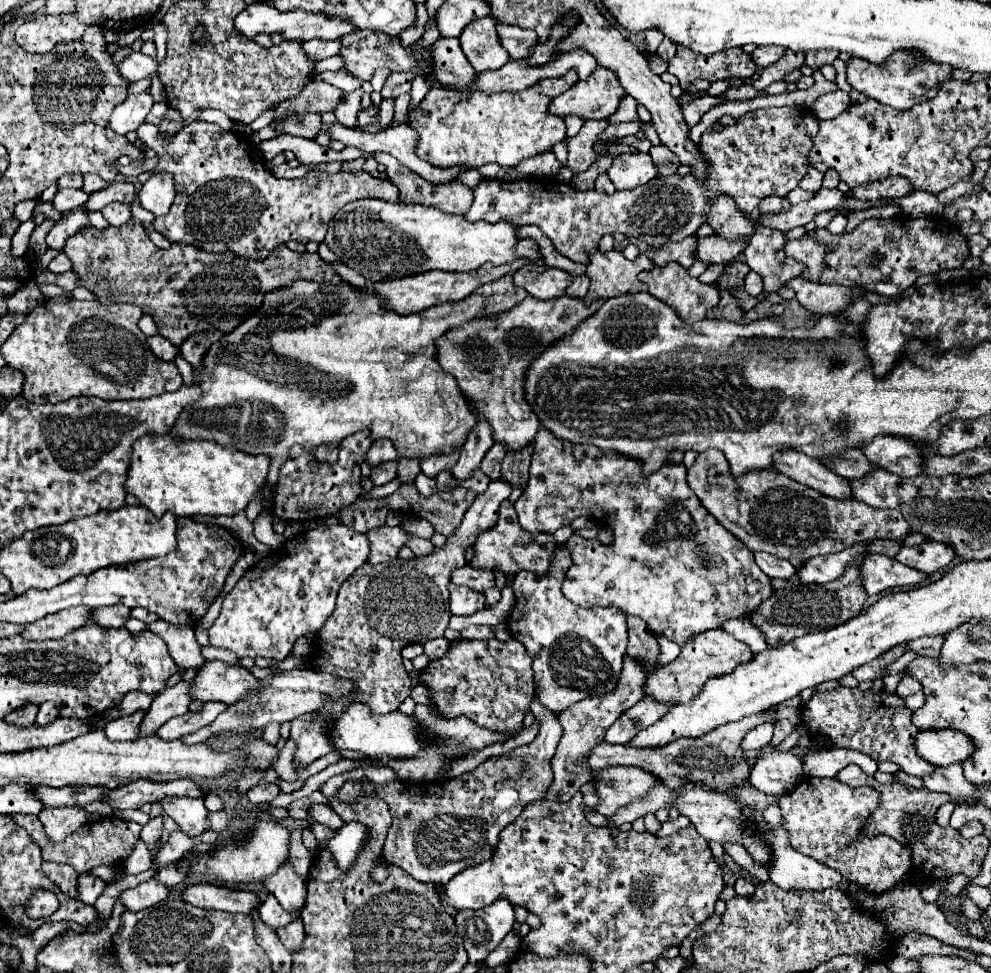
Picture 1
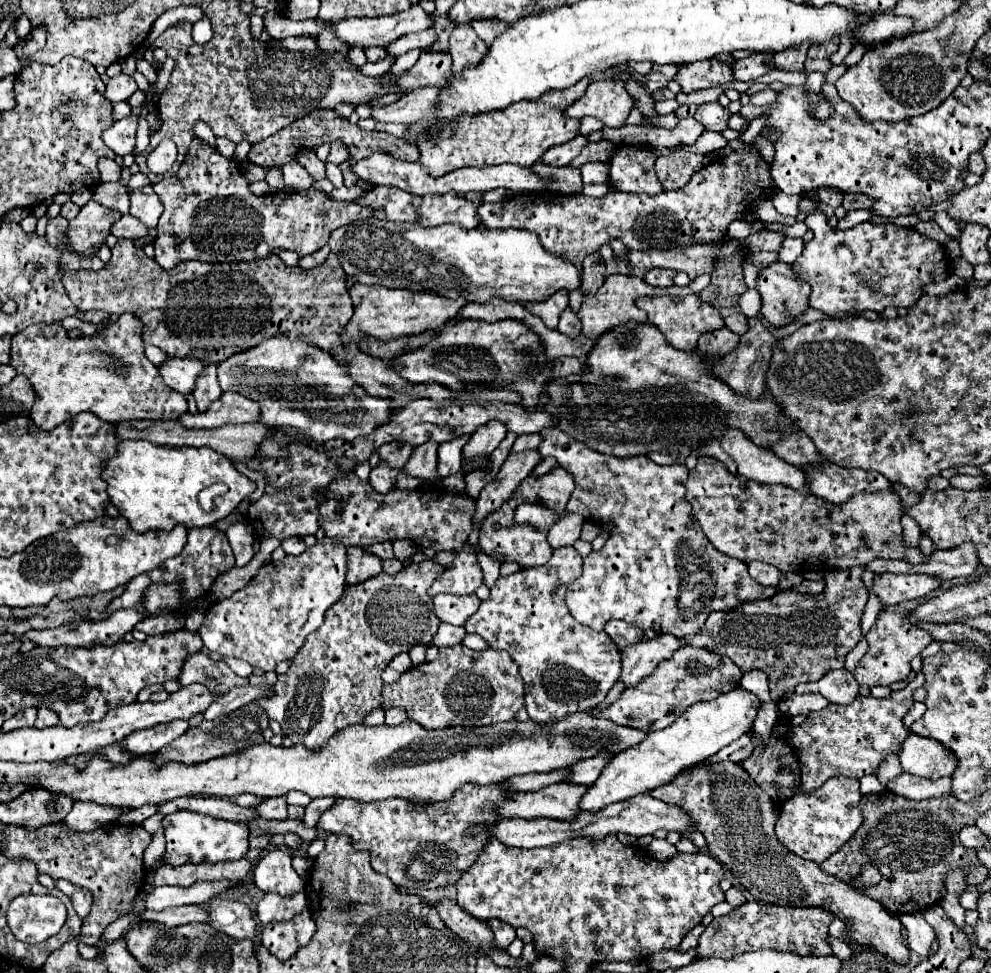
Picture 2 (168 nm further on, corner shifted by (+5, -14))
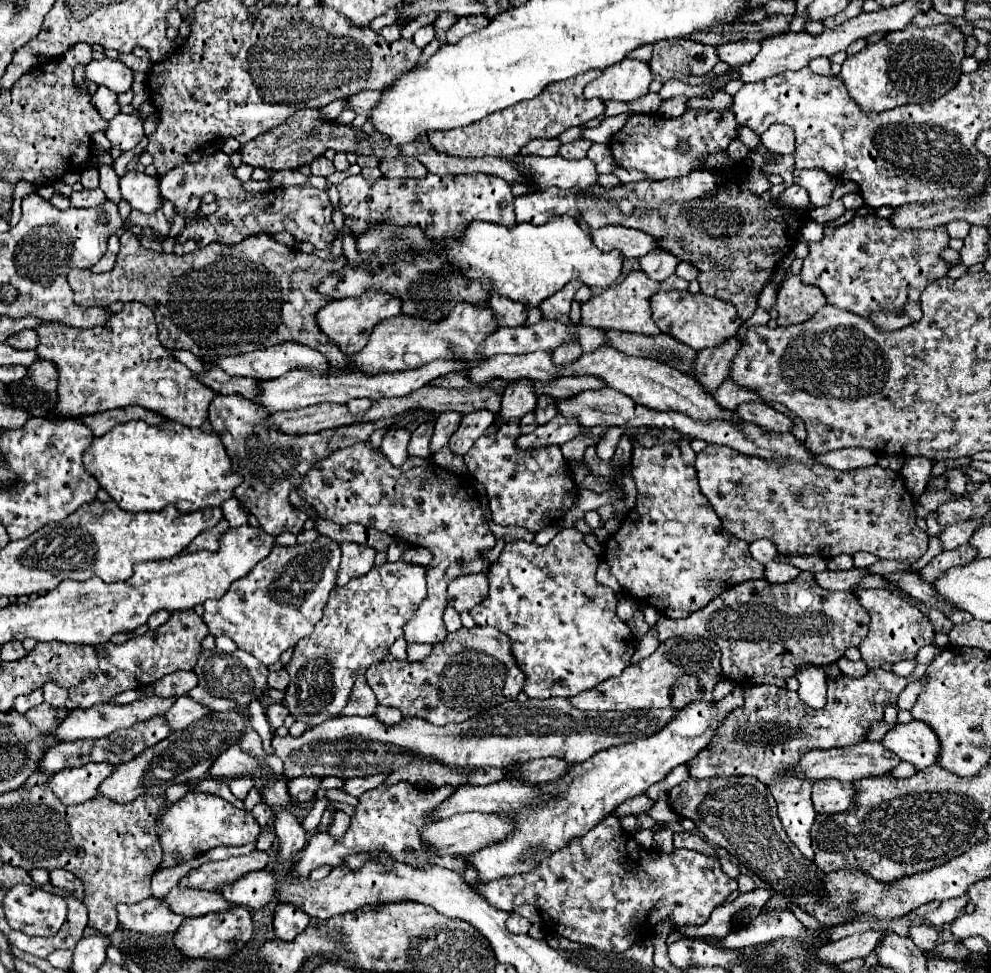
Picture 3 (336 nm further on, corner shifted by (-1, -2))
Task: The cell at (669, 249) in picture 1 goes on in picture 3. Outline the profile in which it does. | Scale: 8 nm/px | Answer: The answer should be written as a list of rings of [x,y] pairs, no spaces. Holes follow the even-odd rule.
[[[654,250],[646,256],[640,258],[640,268],[652,278],[652,280],[666,280],[668,276],[674,274],[676,266],[678,266],[678,258],[666,250]]]

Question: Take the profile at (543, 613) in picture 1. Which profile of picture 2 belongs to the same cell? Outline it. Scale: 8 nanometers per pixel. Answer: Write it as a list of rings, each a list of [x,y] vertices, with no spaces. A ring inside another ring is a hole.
[[[574,546],[556,548],[552,558],[544,566],[534,566],[532,570],[520,568],[510,576],[500,576],[496,584],[490,588],[490,598],[484,600],[476,614],[468,618],[464,624],[466,632],[474,632],[482,636],[492,648],[506,650],[512,660],[520,668],[520,676],[524,680],[524,706],[528,716],[536,722],[552,722],[560,720],[566,714],[590,710],[598,706],[614,682],[620,678],[620,650],[608,638],[606,632],[596,632],[580,622],[576,622],[564,606],[564,594],[568,584],[582,574],[582,556],[574,550]]]

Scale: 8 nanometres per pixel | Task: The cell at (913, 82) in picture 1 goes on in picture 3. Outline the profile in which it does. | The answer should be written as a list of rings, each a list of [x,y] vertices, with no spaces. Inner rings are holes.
[[[950,22],[920,28],[916,24],[900,32],[886,34],[880,42],[868,44],[842,64],[840,78],[848,94],[866,112],[884,112],[904,104],[932,102],[956,86],[960,62],[966,56],[966,34]]]

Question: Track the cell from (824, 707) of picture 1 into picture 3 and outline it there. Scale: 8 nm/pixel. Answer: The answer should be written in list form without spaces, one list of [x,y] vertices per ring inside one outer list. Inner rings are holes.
[[[924,646],[920,652],[918,652],[918,656],[916,656],[916,662],[918,662],[918,666],[916,666],[916,670],[910,674],[910,676],[906,676],[906,678],[900,678],[900,676],[896,676],[894,672],[884,672],[882,668],[876,668],[876,670],[870,670],[864,678],[860,678],[860,680],[856,680],[856,678],[848,678],[848,676],[838,676],[836,680],[828,680],[828,702],[826,702],[826,706],[822,708],[822,710],[812,710],[812,708],[808,708],[808,706],[804,706],[802,702],[800,702],[800,698],[798,698],[798,694],[796,692],[792,692],[792,690],[782,690],[780,692],[780,696],[778,696],[778,700],[776,700],[776,686],[748,686],[746,688],[746,706],[742,706],[742,710],[734,710],[734,714],[730,714],[730,718],[726,720],[726,726],[722,726],[722,734],[718,734],[718,738],[714,738],[714,742],[710,744],[710,750],[702,750],[702,754],[698,754],[698,758],[694,758],[694,762],[688,762],[688,768],[690,768],[690,774],[694,776],[694,778],[714,778],[714,776],[738,776],[738,774],[750,774],[750,776],[756,776],[760,782],[764,782],[766,786],[768,786],[768,790],[772,792],[772,796],[774,796],[774,800],[778,802],[778,816],[780,816],[780,822],[782,822],[782,828],[786,830],[786,834],[792,838],[792,842],[800,848],[800,852],[806,856],[806,858],[814,858],[814,850],[812,850],[812,840],[810,840],[810,828],[812,828],[812,824],[814,824],[814,816],[816,816],[816,812],[814,812],[814,808],[812,808],[812,802],[810,802],[810,794],[812,794],[812,786],[814,786],[814,782],[816,780],[810,780],[810,778],[804,778],[804,776],[798,776],[798,774],[794,774],[794,766],[798,766],[798,762],[802,760],[802,754],[806,754],[806,752],[810,752],[810,750],[828,750],[828,748],[840,748],[840,746],[850,746],[850,744],[858,744],[858,742],[862,742],[862,740],[866,740],[866,736],[868,736],[868,732],[870,732],[870,726],[872,726],[872,722],[880,722],[882,720],[882,716],[884,716],[884,710],[890,706],[890,704],[896,704],[898,702],[898,696],[900,696],[900,692],[912,682],[912,680],[916,680],[916,678],[920,678],[920,676],[924,676],[924,672],[926,672],[926,668],[930,666],[930,662],[934,660],[934,656],[936,656],[936,650],[940,652],[940,648],[936,648],[936,646]],[[796,704],[796,710],[798,710],[798,704],[800,704],[800,716],[796,718],[796,720],[792,720],[790,716],[794,716],[790,710],[792,710],[792,706]],[[786,716],[788,716],[788,722],[790,722],[790,726],[786,726],[784,722],[786,722]],[[792,722],[796,722],[796,724],[792,724]]]

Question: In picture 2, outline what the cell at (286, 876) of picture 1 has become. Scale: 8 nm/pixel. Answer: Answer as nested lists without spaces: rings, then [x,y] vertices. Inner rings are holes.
[[[272,850],[256,864],[254,884],[262,892],[276,892],[282,896],[304,890],[304,880],[292,868],[292,858],[286,850]]]

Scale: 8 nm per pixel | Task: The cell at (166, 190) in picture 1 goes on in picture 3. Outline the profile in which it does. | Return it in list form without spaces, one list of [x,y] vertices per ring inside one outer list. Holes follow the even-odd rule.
[[[130,170],[120,178],[120,190],[122,198],[144,214],[154,214],[164,206],[164,200],[160,196],[160,180],[156,176]]]

